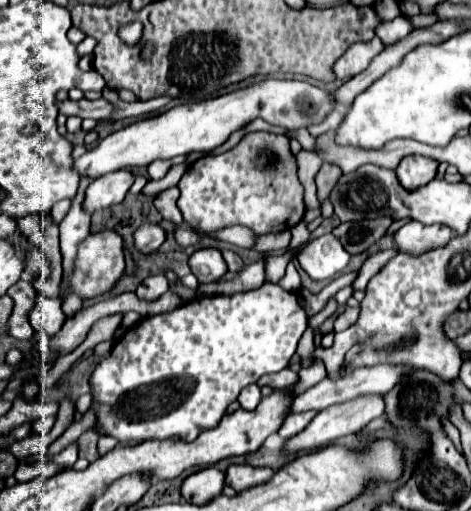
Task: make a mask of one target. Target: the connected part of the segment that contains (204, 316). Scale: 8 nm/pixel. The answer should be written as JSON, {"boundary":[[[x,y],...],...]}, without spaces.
{"boundary":[[[263,284],[261,288],[255,288],[255,290],[249,290],[249,292],[241,292],[241,294],[233,294],[233,296],[217,296],[217,298],[215,296],[203,296],[203,298],[195,298],[191,302],[185,302],[183,306],[179,306],[173,312],[147,316],[141,322],[137,322],[135,326],[125,330],[125,334],[113,344],[111,354],[97,364],[97,368],[95,368],[93,376],[91,376],[91,394],[97,400],[97,406],[95,406],[97,418],[99,418],[97,426],[103,428],[105,434],[115,436],[119,442],[129,442],[129,440],[165,440],[165,438],[171,438],[171,436],[181,436],[185,442],[191,442],[191,440],[197,438],[197,434],[203,428],[213,428],[213,426],[219,424],[219,420],[225,414],[227,406],[237,400],[237,394],[245,386],[255,384],[263,374],[271,374],[271,372],[279,372],[279,370],[287,368],[291,356],[297,350],[297,342],[303,336],[305,328],[307,328],[307,316],[305,316],[305,310],[301,308],[297,296],[287,292],[287,290],[283,290],[283,288],[279,288],[277,284]]]}

